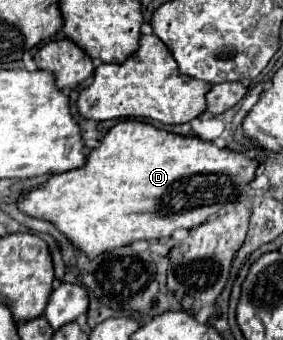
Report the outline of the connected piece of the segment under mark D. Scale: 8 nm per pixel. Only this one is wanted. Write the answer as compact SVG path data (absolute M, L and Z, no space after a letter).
M124 120L114 124L96 148L86 156L86 164L62 174L52 174L42 186L30 190L18 208L38 220L52 222L86 258L94 260L102 252L126 246L134 240L168 238L178 228L196 228L214 212L236 202L238 194L248 188L256 172L256 164L244 154L216 148L196 136L178 136L158 130L140 120Z

